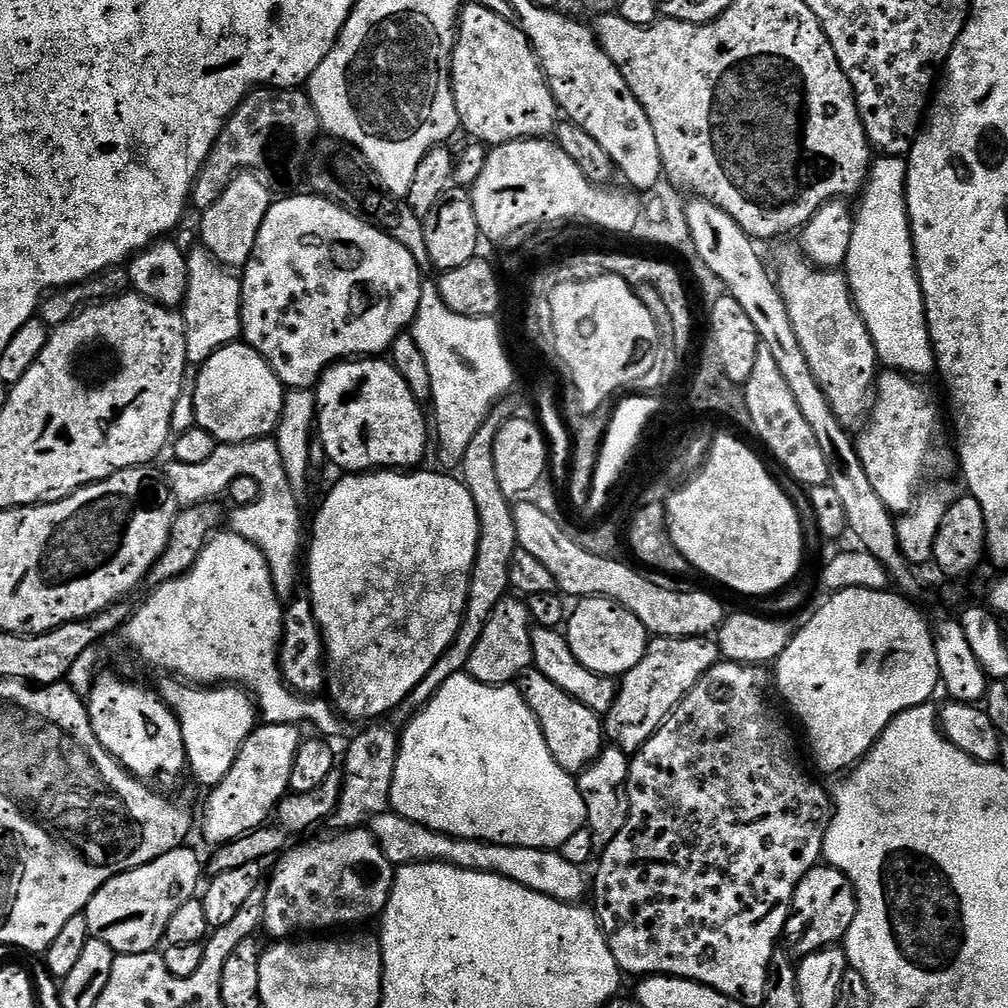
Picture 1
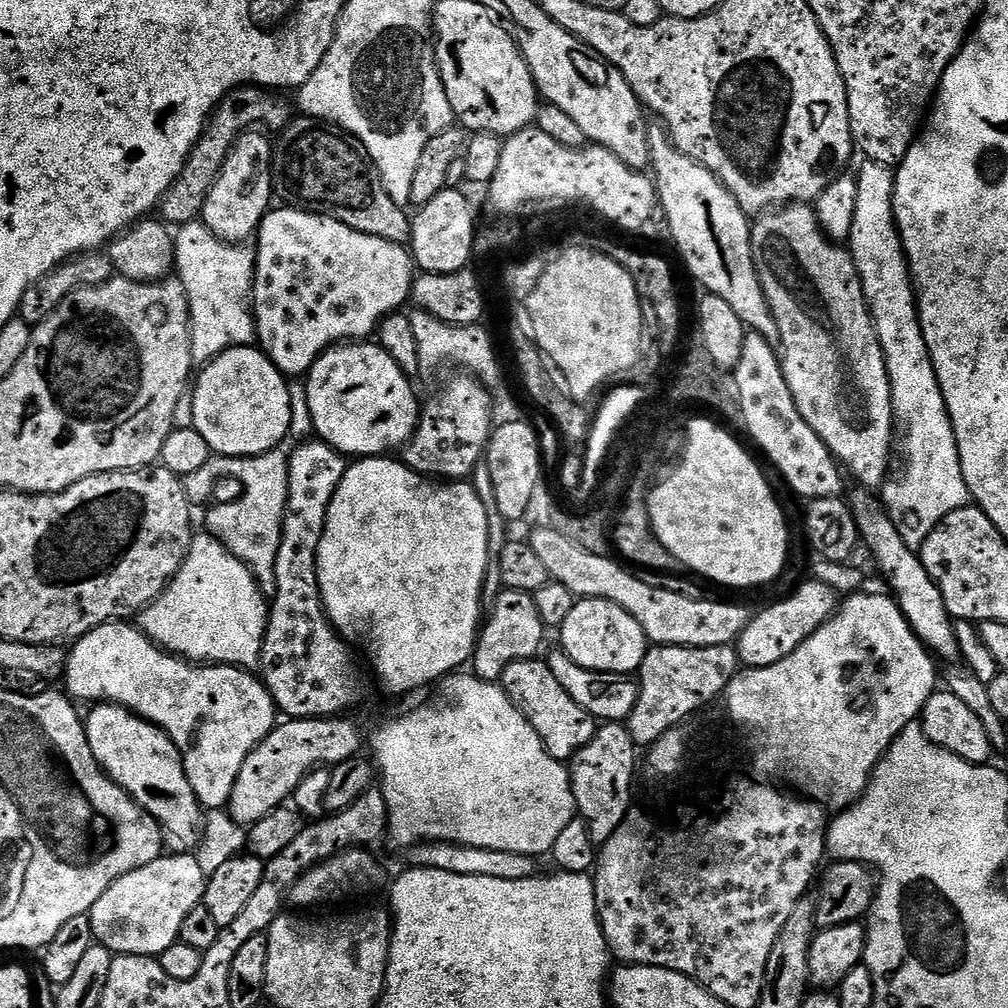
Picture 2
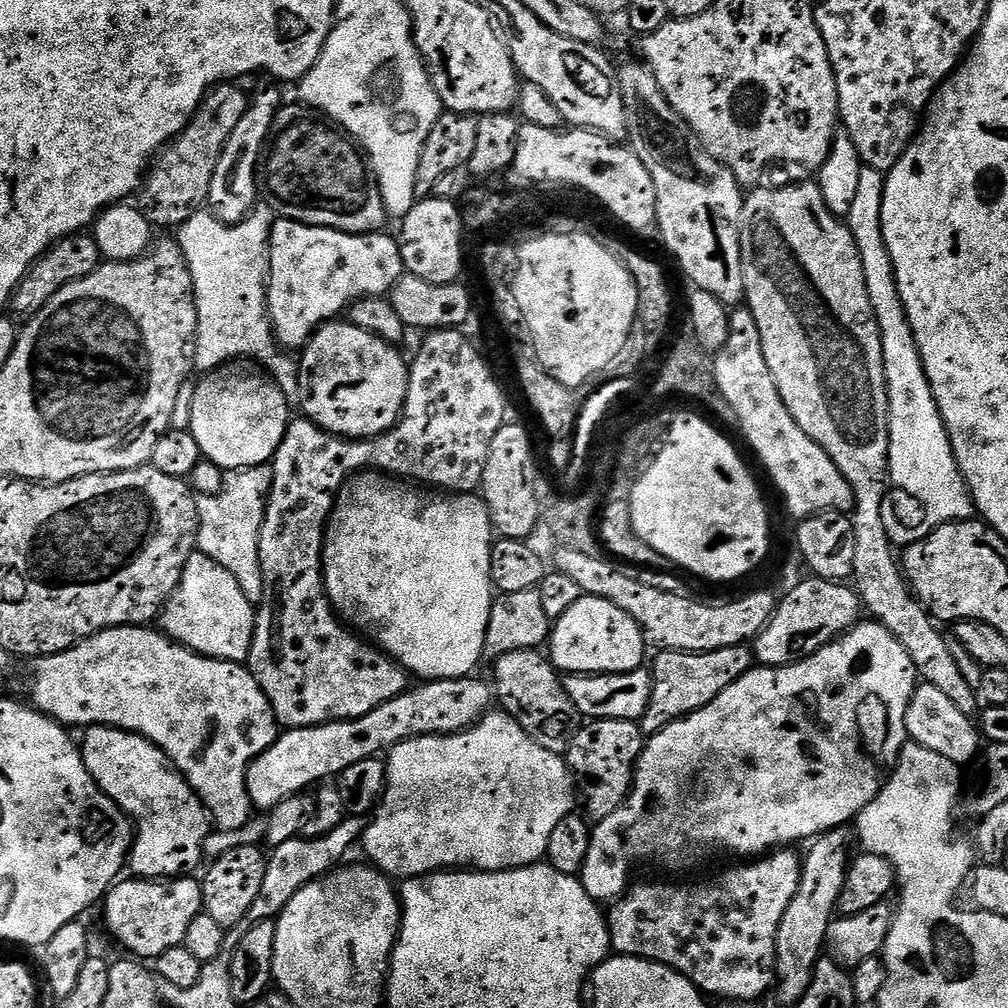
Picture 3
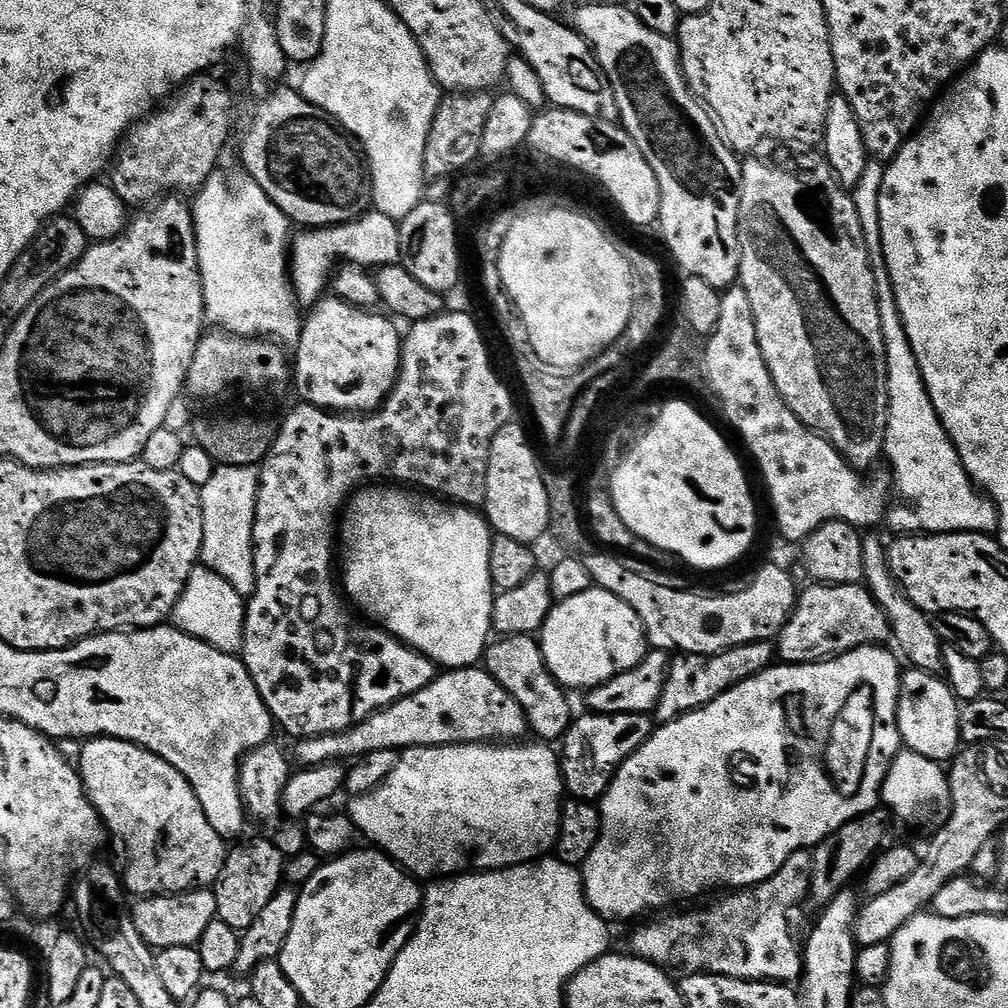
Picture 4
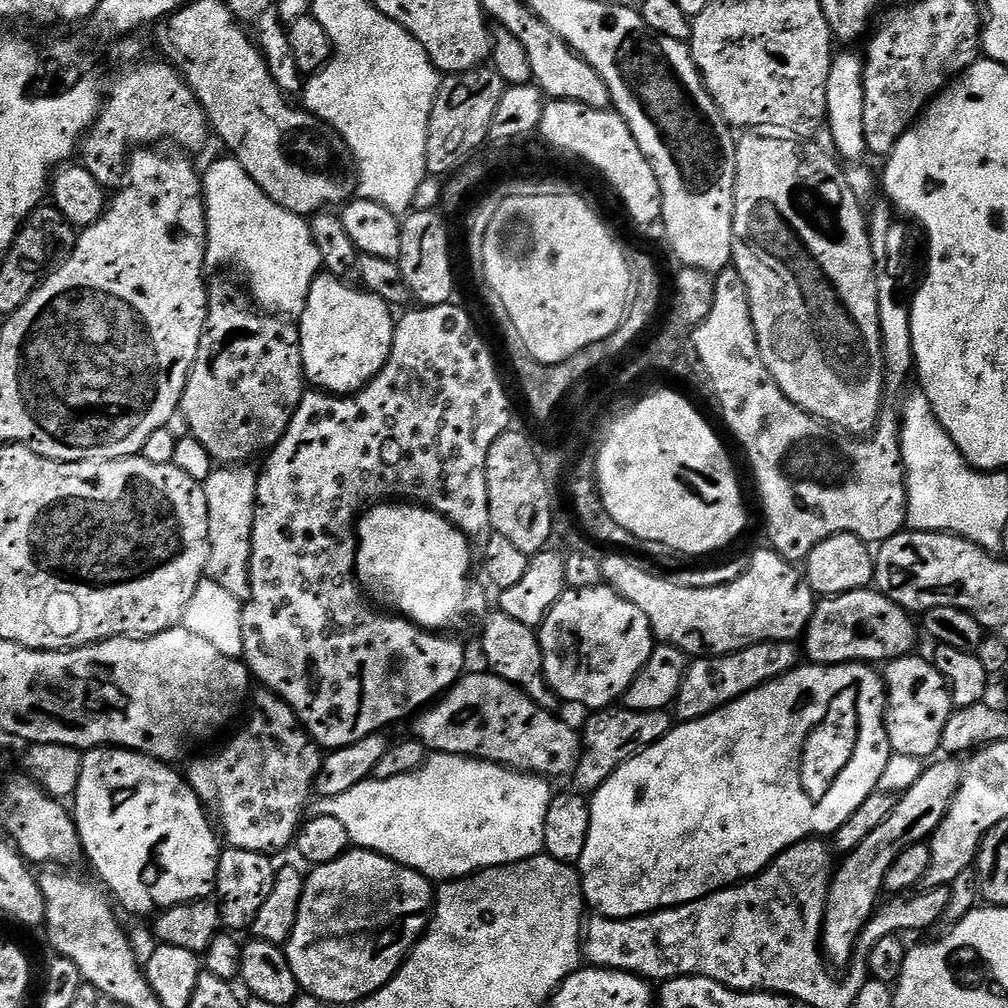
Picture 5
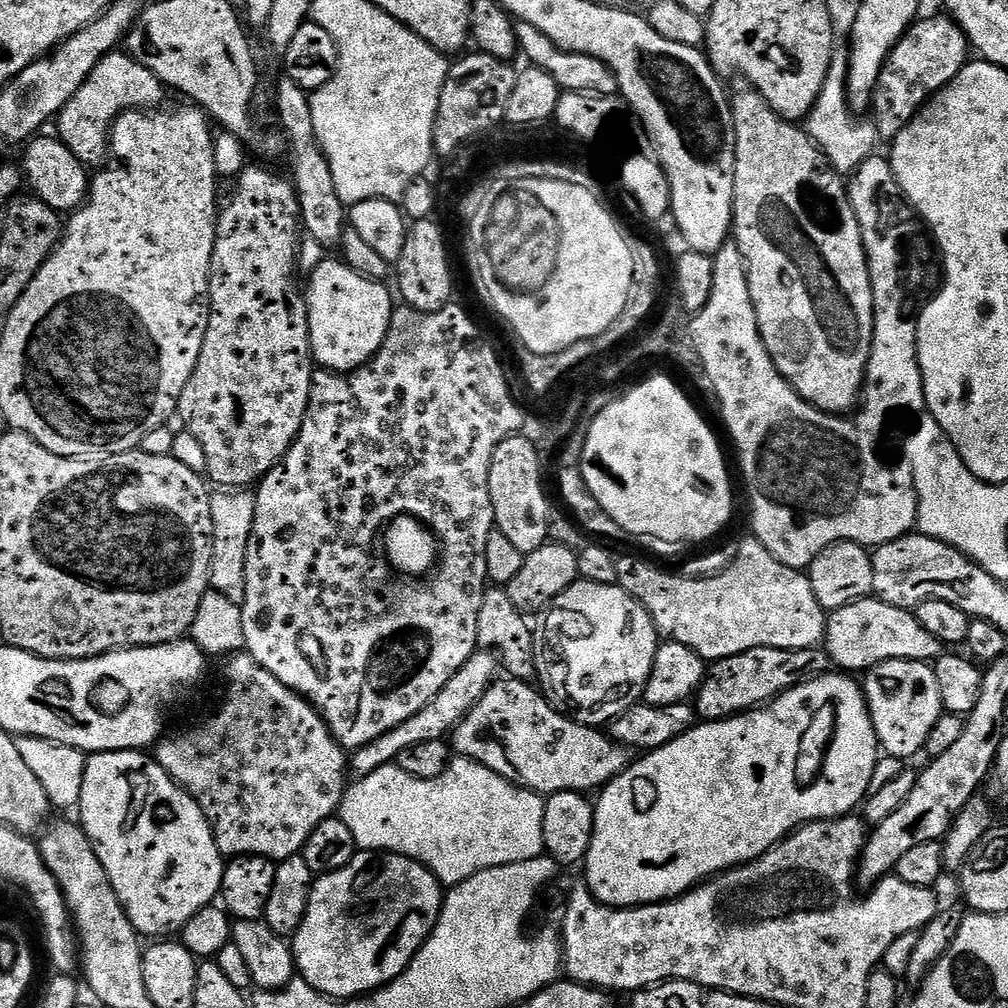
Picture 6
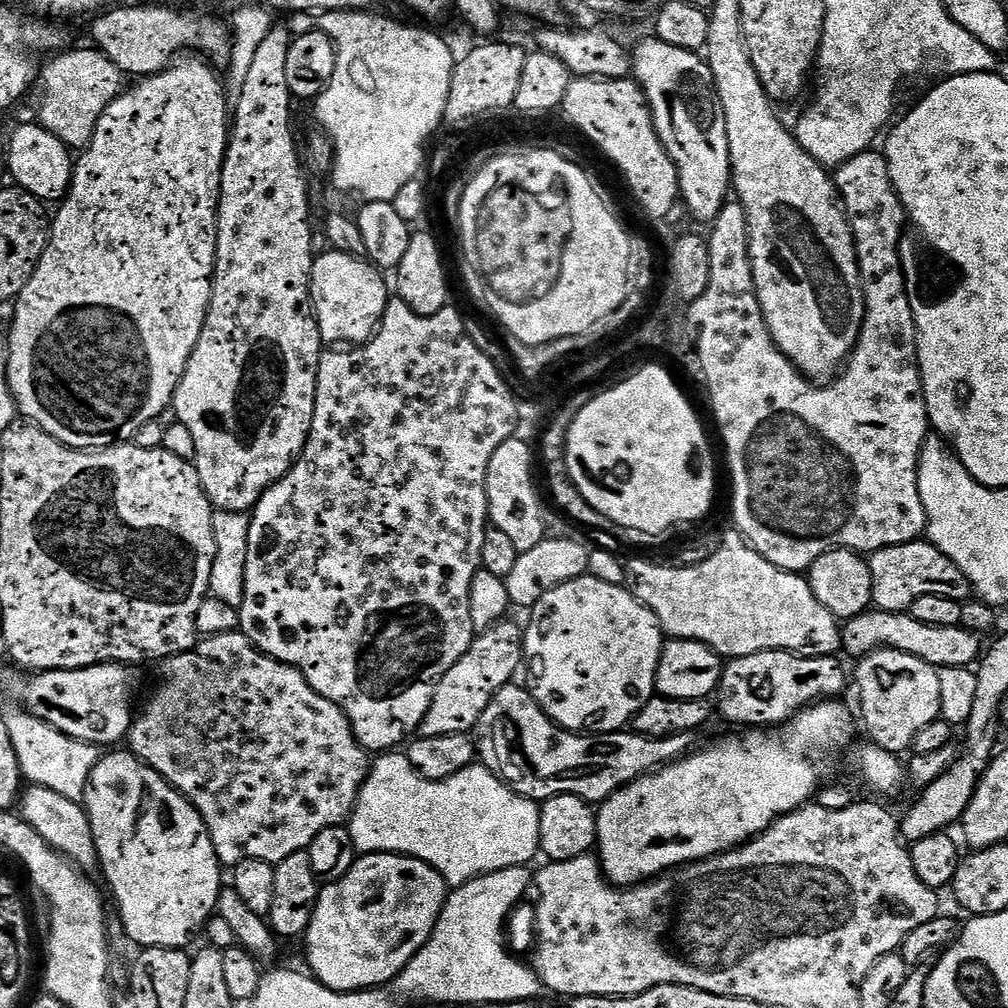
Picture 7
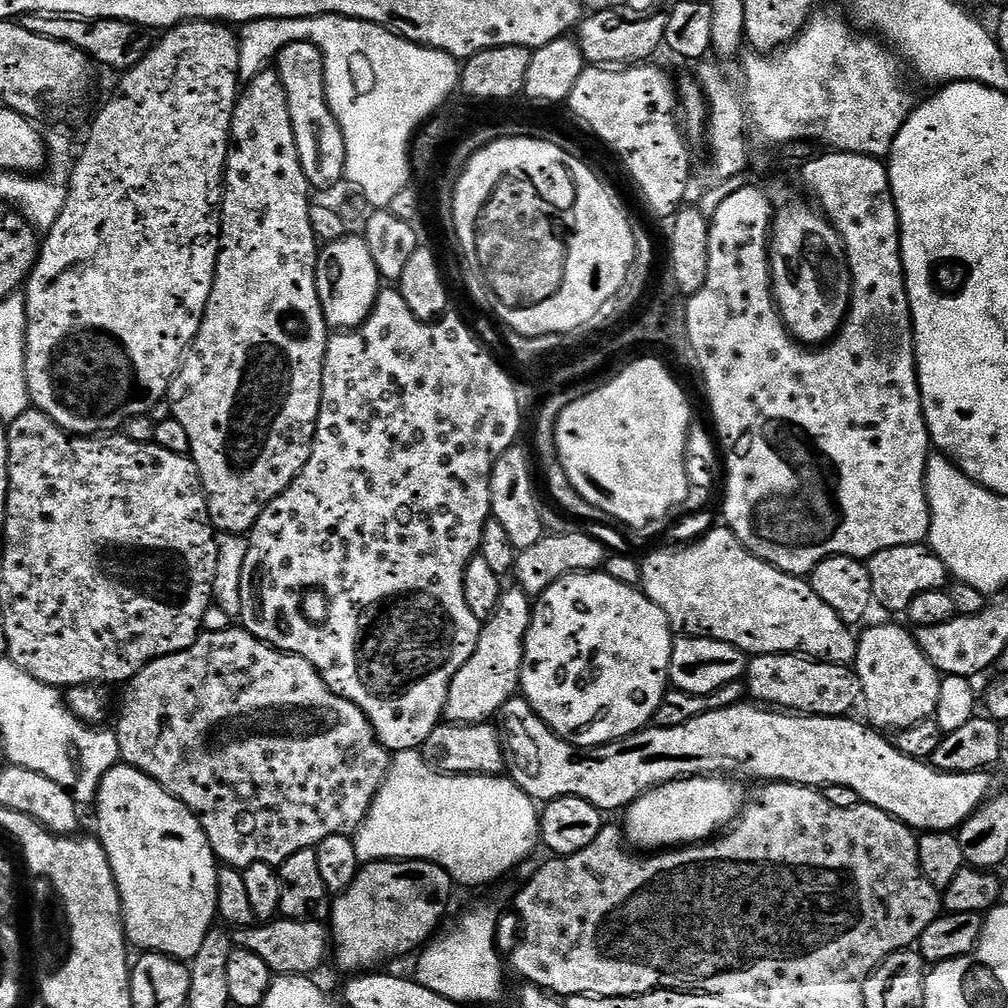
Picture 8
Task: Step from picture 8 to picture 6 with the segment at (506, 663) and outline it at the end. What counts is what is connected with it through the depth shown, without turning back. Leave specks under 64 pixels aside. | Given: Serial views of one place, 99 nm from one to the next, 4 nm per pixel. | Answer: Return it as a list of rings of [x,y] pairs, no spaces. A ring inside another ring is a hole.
[[[478,650],[466,661],[462,670],[458,670],[458,674],[454,674],[450,682],[446,682],[446,686],[442,686],[442,690],[438,690],[438,694],[434,694],[434,698],[426,702],[422,710],[418,710],[418,714],[414,714],[414,718],[406,718],[406,722],[394,726],[394,730],[386,730],[386,734],[374,738],[374,742],[355,749],[350,756],[351,775],[354,774],[353,777],[356,778],[369,776],[374,774],[374,770],[393,763],[398,758],[398,754],[402,754],[402,750],[410,750],[410,746],[422,746],[422,742],[445,739],[460,725],[462,718],[466,718],[466,714],[480,701],[482,694],[486,694],[486,690],[496,683],[497,679],[496,653]]]

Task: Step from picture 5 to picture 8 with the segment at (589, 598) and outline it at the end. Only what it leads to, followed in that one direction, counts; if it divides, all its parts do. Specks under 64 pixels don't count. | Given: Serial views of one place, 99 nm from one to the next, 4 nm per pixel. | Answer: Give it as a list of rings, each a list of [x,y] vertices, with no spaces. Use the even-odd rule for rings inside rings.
[[[597,570],[595,572],[572,572],[569,576],[558,578],[554,586],[550,586],[533,603],[532,621],[528,627],[528,633],[524,639],[524,657],[520,667],[520,687],[525,700],[546,722],[557,736],[563,736],[571,744],[578,748],[597,748],[599,744],[609,744],[615,740],[624,740],[635,732],[643,732],[652,724],[654,714],[662,702],[664,693],[669,691],[670,681],[668,667],[670,666],[670,654],[674,633],[668,625],[666,614],[650,602],[650,598],[644,595],[639,587],[631,588],[615,578],[610,578],[607,572]]]

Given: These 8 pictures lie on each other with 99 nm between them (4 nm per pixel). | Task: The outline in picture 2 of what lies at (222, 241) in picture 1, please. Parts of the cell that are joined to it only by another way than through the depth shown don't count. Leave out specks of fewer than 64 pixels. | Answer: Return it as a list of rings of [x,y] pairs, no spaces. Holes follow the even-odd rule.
[[[249,130],[236,139],[204,203],[203,224],[219,240],[225,240],[228,244],[243,245],[251,241],[259,232],[264,215],[274,204],[272,186],[274,144],[271,139],[267,140],[260,132],[263,131]]]

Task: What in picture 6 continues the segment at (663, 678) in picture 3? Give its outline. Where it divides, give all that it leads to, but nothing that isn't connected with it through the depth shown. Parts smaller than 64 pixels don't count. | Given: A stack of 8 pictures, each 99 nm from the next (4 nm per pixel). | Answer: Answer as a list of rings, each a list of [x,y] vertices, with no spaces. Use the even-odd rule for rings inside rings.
[[[823,647],[815,648],[755,648],[746,650],[742,654],[734,654],[730,658],[722,658],[715,661],[705,671],[704,681],[700,683],[694,697],[694,707],[697,717],[701,721],[729,720],[732,716],[738,716],[742,712],[750,712],[753,708],[769,703],[781,696],[786,690],[790,690],[795,684],[803,684],[811,680],[813,676],[827,673],[830,668],[830,661],[827,652]]]

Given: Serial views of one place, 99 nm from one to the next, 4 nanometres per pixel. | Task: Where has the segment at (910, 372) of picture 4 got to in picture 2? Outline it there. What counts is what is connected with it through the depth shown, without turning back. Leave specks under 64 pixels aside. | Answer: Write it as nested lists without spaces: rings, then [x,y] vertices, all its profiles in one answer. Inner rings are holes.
[[[864,160],[861,165],[860,172],[855,173],[858,206],[854,206],[850,251],[886,358],[892,384],[892,415],[899,427],[904,427],[904,473],[883,485],[882,499],[893,522],[902,526],[905,542],[916,550],[942,516],[969,507],[970,497],[946,402],[922,334],[908,258],[896,229],[892,209],[896,178],[889,165],[873,160]]]

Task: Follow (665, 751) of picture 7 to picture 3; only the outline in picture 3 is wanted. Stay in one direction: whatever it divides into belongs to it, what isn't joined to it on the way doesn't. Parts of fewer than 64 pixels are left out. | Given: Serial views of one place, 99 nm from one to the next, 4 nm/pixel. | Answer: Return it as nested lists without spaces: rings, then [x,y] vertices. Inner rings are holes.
[[[476,679],[420,682],[417,683],[417,688],[416,685],[409,687],[408,691],[398,698],[390,698],[390,702],[382,702],[382,706],[370,710],[370,714],[362,718],[334,720],[330,724],[315,724],[281,731],[276,741],[248,767],[246,778],[248,797],[252,799],[257,809],[271,810],[278,806],[278,802],[303,793],[305,791],[303,788],[311,789],[329,778],[339,777],[340,772],[346,770],[346,766],[354,766],[354,762],[362,762],[362,758],[380,756],[385,750],[391,750],[393,746],[401,744],[404,740],[413,740],[415,736],[448,736],[453,732],[463,732],[465,728],[472,727],[494,704],[493,689],[489,685],[487,688],[482,681]]]

